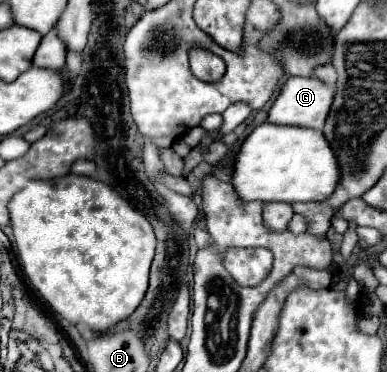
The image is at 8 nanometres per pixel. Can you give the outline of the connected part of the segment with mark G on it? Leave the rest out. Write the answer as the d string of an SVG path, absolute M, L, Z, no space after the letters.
M289 77L271 107L267 121L275 125L323 129L333 95L335 89L321 83L317 77Z

